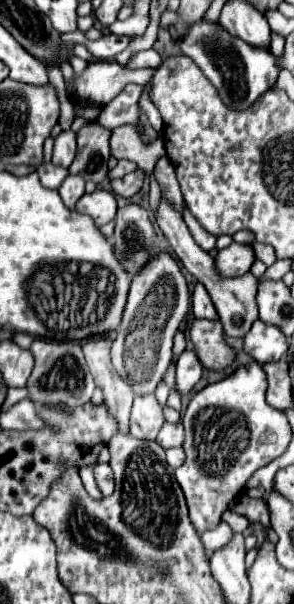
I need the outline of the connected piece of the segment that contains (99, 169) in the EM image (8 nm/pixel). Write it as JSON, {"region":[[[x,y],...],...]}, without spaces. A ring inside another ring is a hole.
{"region":[[[86,124],[78,132],[78,152],[74,162],[70,164],[70,174],[82,174],[86,182],[100,184],[108,172],[108,148],[110,130],[98,124]]]}

